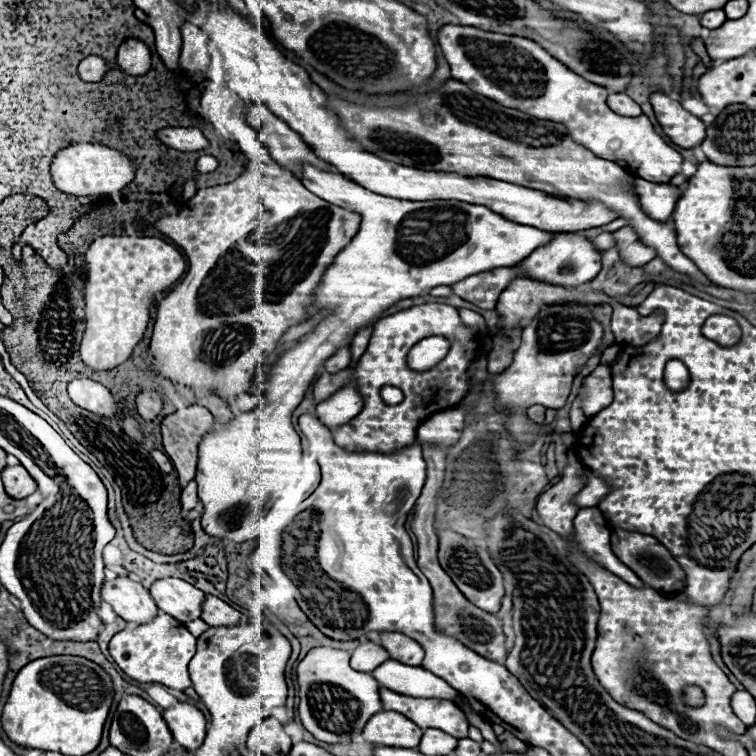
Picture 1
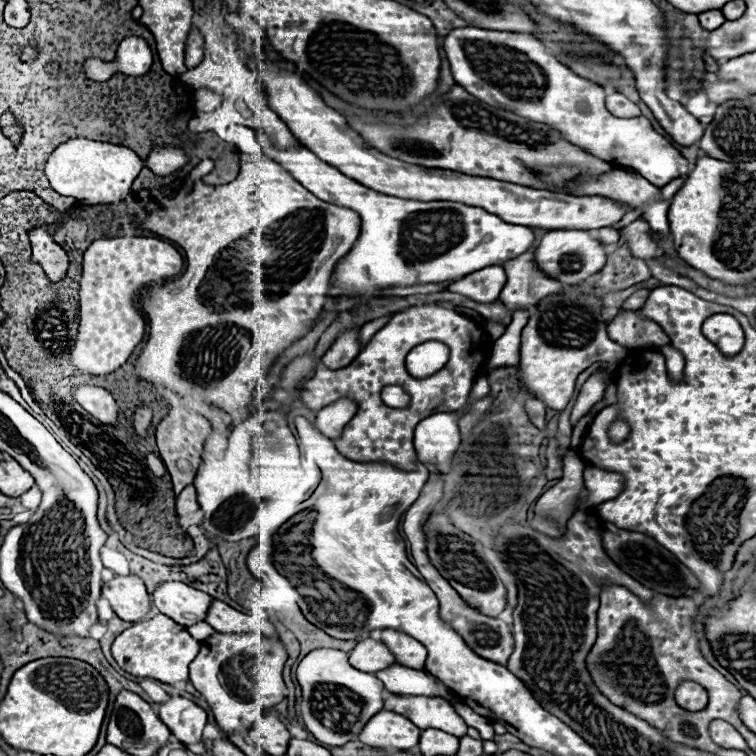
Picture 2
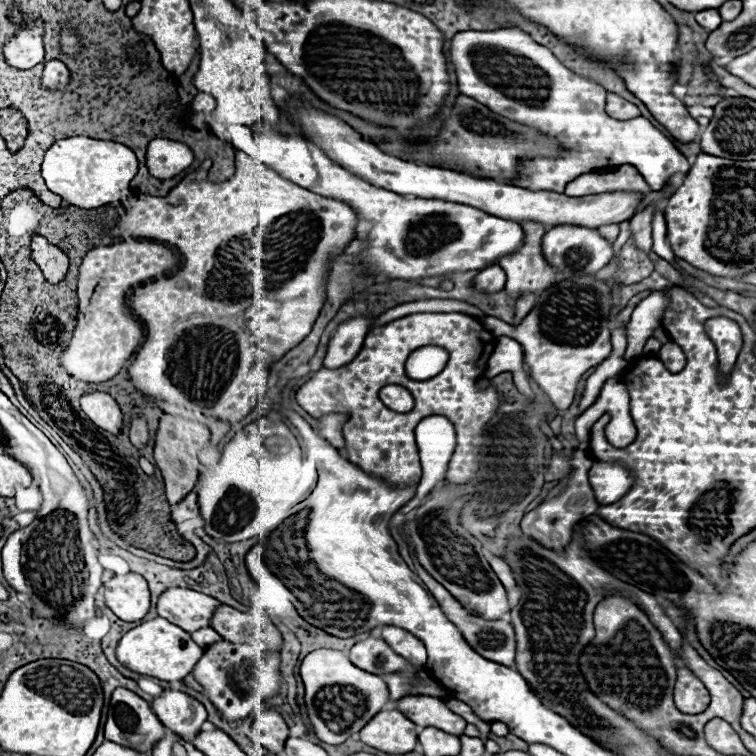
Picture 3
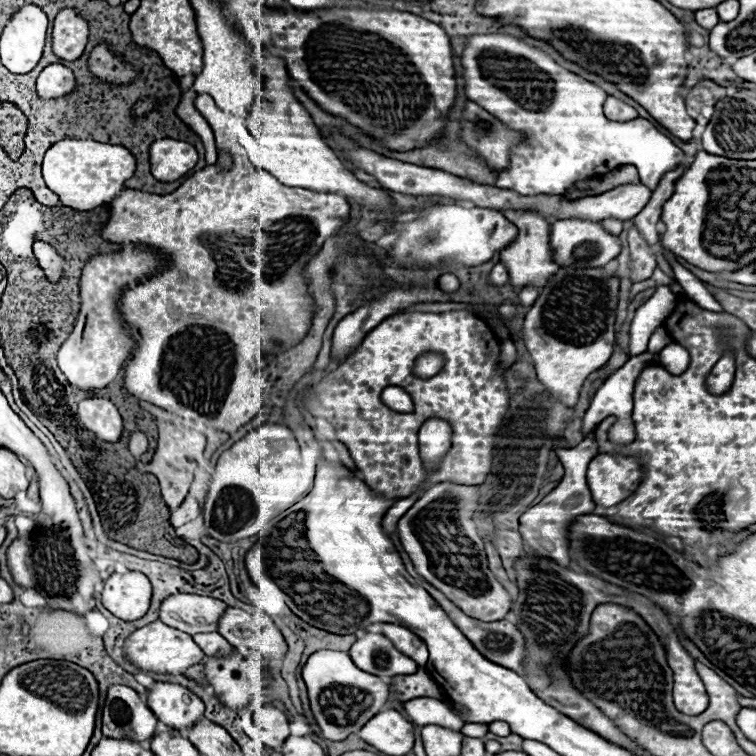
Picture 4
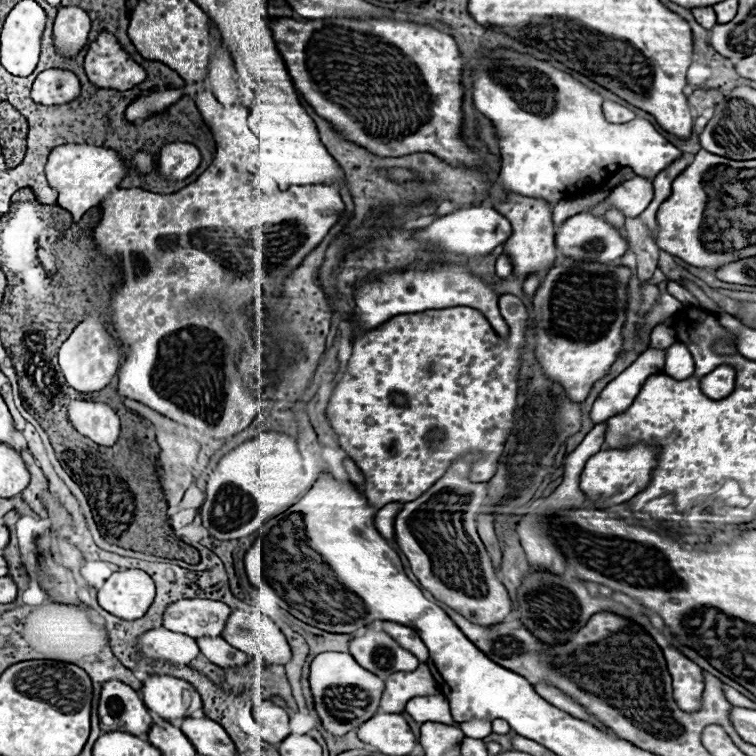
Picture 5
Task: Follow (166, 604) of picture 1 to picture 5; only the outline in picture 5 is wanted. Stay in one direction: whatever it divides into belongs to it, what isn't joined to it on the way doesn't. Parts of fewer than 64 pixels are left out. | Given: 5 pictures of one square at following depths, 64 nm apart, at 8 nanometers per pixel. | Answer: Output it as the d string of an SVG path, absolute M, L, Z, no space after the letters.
M184 598L164 612L164 628L190 638L220 638L232 608L218 600Z

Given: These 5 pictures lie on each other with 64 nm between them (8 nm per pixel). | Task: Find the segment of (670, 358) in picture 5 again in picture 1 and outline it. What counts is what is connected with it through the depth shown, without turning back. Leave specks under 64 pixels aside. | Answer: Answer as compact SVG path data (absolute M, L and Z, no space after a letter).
M676 358L668 360L666 370L664 370L664 382L672 390L680 390L680 388L688 386L688 368L680 360L676 360Z

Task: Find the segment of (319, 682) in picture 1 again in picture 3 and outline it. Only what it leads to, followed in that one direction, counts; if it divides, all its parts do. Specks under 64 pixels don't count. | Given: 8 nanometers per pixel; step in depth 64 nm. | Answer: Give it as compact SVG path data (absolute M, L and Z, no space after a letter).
M320 648L310 652L300 664L300 676L306 686L306 706L316 736L326 744L342 744L352 734L360 732L372 716L388 704L386 682L356 668L342 650Z

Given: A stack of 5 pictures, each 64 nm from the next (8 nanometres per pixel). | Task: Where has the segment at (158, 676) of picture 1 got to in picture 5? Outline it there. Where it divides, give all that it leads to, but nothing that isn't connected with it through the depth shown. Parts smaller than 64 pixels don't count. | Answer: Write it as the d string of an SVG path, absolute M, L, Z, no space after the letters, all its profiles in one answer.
M164 626L144 632L138 638L138 646L146 658L168 660L172 664L190 664L196 656L200 656L196 640L164 630Z

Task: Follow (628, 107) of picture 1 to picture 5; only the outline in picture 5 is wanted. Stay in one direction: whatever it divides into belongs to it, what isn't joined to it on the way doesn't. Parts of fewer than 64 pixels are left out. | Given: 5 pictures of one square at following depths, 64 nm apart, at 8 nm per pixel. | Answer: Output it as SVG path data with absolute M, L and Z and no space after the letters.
M606 100L606 102L604 102L604 118L606 118L608 122L612 122L612 124L624 124L624 122L636 118L636 116L634 116L634 112L630 112L628 108L618 106L618 104Z

